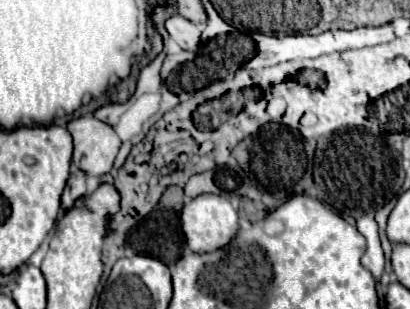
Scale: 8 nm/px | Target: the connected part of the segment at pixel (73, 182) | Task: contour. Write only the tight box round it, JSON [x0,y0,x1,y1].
[62,169,86,213]

